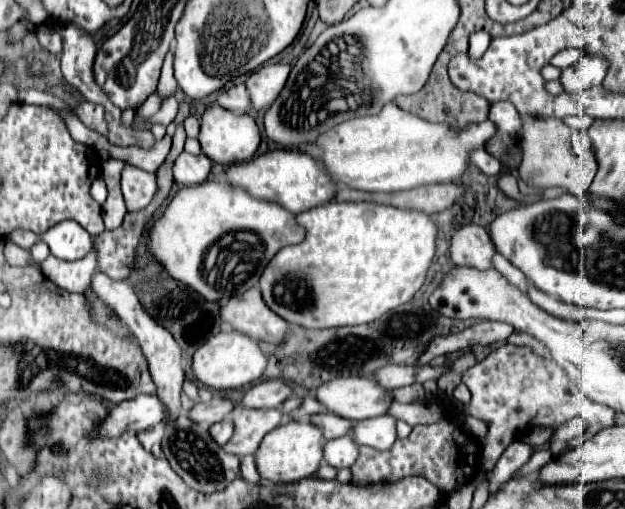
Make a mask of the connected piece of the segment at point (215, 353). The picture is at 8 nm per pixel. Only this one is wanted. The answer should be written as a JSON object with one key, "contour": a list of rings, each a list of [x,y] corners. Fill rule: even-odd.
{"contour":[[[222,331],[214,337],[210,337],[196,353],[194,353],[194,363],[192,363],[192,371],[194,371],[194,379],[202,385],[208,385],[212,389],[238,389],[244,387],[248,383],[254,383],[262,377],[262,373],[266,371],[268,365],[268,357],[262,353],[260,345],[240,333],[240,331]]]}

